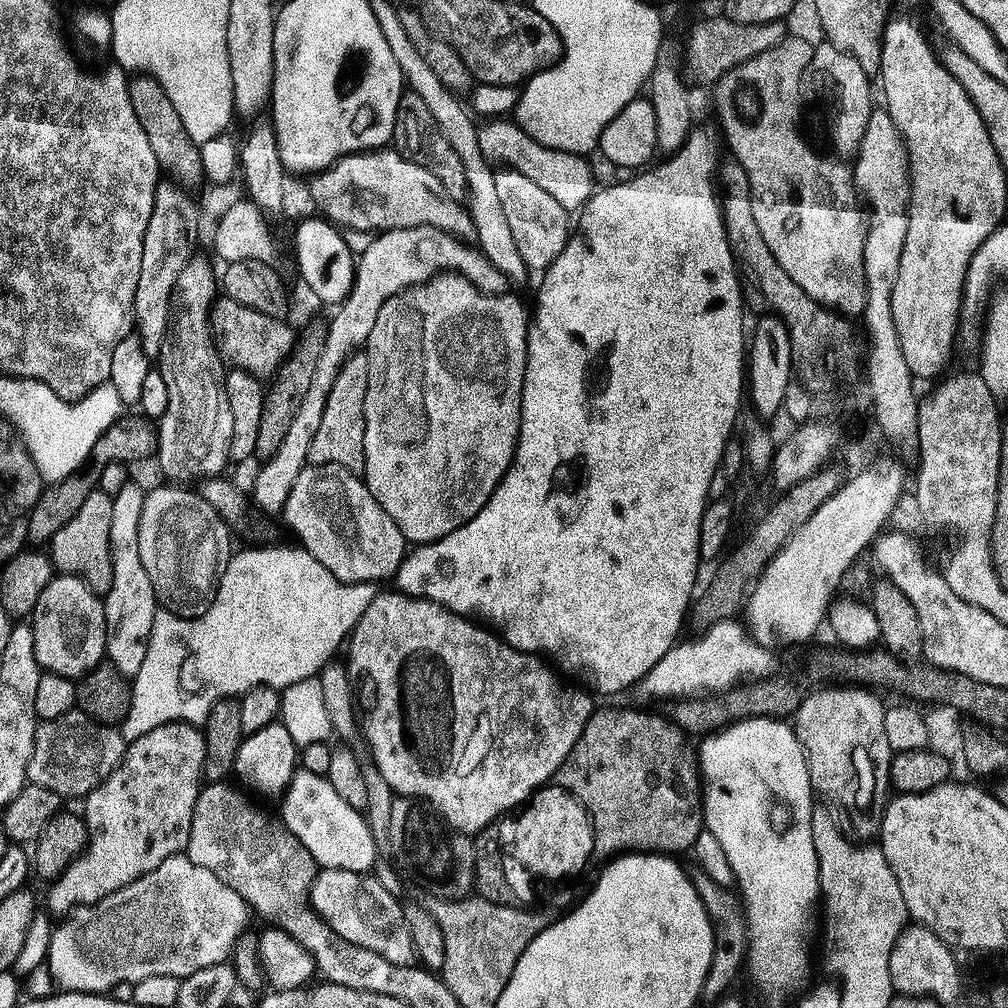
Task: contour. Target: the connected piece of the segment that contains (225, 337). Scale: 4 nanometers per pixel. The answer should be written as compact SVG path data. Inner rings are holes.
M227 298L217 299L212 310L212 334L221 357L233 369L261 378L275 377L296 349L297 333L292 333L291 326L284 322Z

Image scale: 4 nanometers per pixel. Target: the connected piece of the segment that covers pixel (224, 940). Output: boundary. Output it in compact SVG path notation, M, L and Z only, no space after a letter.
M181 854L162 862L158 870L143 876L138 882L126 886L122 891L107 896L100 904L91 908L77 908L63 921L64 924L52 933L46 972L52 975L61 993L83 992L86 996L112 994L123 984L138 985L158 975L187 978L207 967L227 964L244 932L249 931L248 903L230 886L226 886L210 870L194 866L187 855Z

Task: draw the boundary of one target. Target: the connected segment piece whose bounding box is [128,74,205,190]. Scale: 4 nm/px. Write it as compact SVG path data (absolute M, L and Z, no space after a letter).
M137 75L129 81L130 100L133 103L134 112L138 122L146 131L146 138L157 155L161 169L171 178L173 183L179 184L185 190L193 190L205 183L202 170L202 156L199 145L190 138L182 118L174 107L172 100L166 94L164 88L151 75Z

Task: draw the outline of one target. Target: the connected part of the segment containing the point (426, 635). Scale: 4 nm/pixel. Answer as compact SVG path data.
M399 590L391 591L385 596L384 593L377 595L376 600L370 602L370 610L362 614L346 648L348 676L356 683L356 704L360 707L360 728L364 731L364 740L372 744L372 760L376 763L381 778L396 791L397 797L410 796L413 800L424 800L448 821L451 828L465 834L477 834L476 832L490 827L492 823L496 824L505 814L516 810L514 808L519 804L519 808L527 805L536 793L555 777L566 758L570 758L578 738L582 738L582 730L586 730L590 722L594 711L591 700L593 697L583 687L569 682L563 675L553 671L539 655L519 652L505 644L499 635L491 636L487 627L463 616L457 616L449 608L435 604L433 600L419 600L406 596Z

